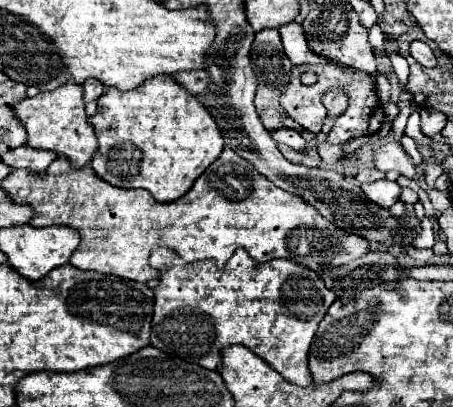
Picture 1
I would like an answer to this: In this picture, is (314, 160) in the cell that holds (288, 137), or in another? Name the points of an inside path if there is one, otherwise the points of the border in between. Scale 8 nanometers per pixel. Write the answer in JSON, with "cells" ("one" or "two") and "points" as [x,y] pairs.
{"cells":"two","points":[[277,144],[283,143],[284,145],[291,147],[292,149],[302,150],[305,147],[305,142]]}

